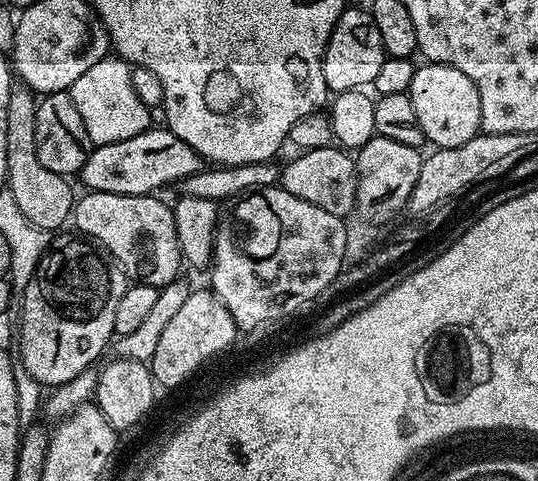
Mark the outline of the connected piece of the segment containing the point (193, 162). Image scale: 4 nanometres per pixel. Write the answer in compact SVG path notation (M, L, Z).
M153 126L145 130L142 134L134 134L134 138L126 138L126 142L110 142L109 144L97 144L93 147L92 151L89 152L86 162L82 166L82 170L78 174L78 180L81 180L85 185L85 189L93 192L109 192L110 194L122 194L123 196L146 196L155 193L156 188L164 188L167 184L175 182L183 182L188 176L193 176L196 172L203 172L206 167L206 161L204 157L199 156L196 151L190 146L186 146L186 142L182 142L182 138L178 138L175 133L168 129L166 126Z

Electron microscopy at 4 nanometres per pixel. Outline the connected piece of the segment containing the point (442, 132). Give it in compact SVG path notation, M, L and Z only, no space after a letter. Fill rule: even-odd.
M424 62L419 65L407 90L408 97L414 108L414 114L418 116L418 126L424 131L424 139L436 148L449 148L450 146L462 146L464 142L470 142L480 132L480 103L478 102L478 90L462 70L454 70L454 66L445 64L433 64Z

